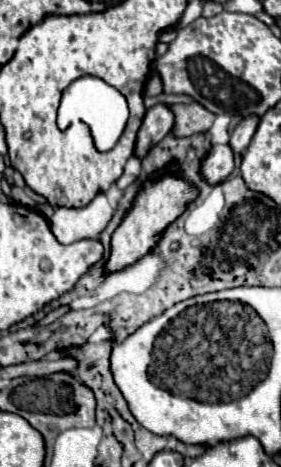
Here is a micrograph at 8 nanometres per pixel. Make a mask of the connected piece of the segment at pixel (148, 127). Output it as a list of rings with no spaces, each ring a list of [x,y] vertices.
[[[158,103],[158,105],[150,107],[144,115],[144,121],[142,121],[140,129],[138,129],[134,155],[138,159],[144,159],[146,153],[170,133],[172,125],[174,125],[174,115],[166,105]]]

